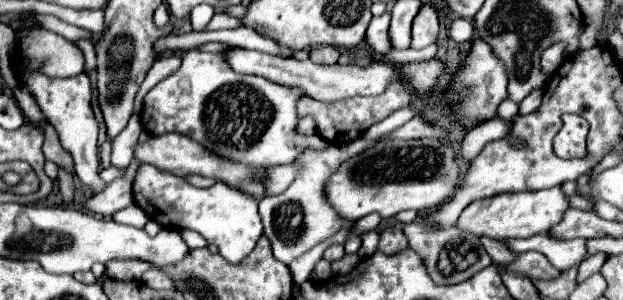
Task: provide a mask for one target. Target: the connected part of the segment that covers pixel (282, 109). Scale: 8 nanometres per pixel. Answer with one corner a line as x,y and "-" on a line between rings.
187,50
183,54
183,64
177,72
161,80
147,96
141,112
143,126
153,134
165,134
165,132
179,132
185,136
191,136
193,140
207,146
211,152
239,160
251,166
277,166
277,164
289,164
305,150
323,150
330,143
318,134
303,136
295,132
295,126
299,122
297,118
297,100
301,100
305,92
301,88
287,88
275,82
269,82
259,76
245,76
233,72
233,68
227,64
223,54
211,54
201,50

